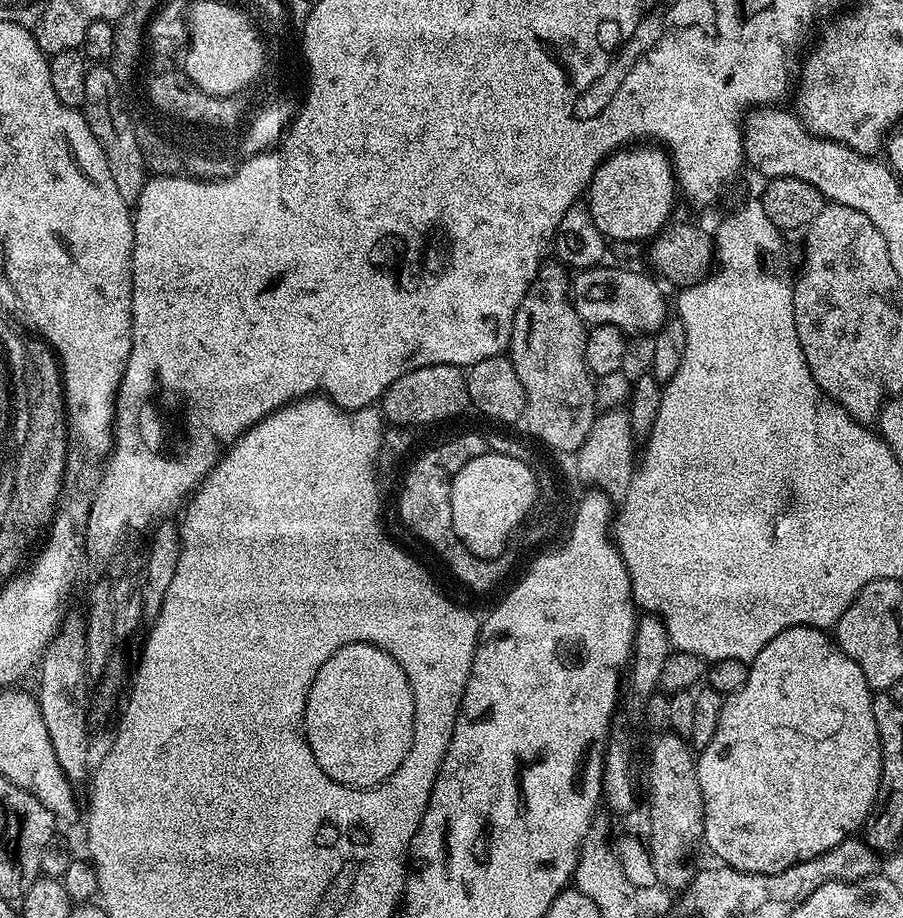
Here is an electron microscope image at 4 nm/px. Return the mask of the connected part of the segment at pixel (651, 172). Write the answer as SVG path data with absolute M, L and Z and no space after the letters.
M624 146L613 151L611 156L607 156L597 166L586 189L588 213L594 218L594 226L598 226L600 233L609 241L647 241L655 237L669 223L668 215L672 212L676 196L678 200L678 185L672 171L672 161L660 146Z

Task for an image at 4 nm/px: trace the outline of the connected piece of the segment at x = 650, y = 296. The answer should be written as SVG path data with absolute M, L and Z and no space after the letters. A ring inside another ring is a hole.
M597 266L583 269L578 278L571 281L571 302L588 326L609 324L620 328L625 334L649 332L655 334L665 327L668 304L664 292L648 276L631 272L628 268ZM665 319L665 320L664 320Z

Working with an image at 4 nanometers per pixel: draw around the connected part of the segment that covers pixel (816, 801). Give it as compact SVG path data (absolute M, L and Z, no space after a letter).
M799 624L796 628L787 628L778 633L770 642L766 642L766 646L762 646L762 650L748 664L748 677L746 678L746 686L742 686L742 690L738 690L734 694L724 697L724 705L722 706L722 714L718 718L718 730L714 730L714 738L710 738L710 742L706 747L699 749L698 759L696 761L698 786L701 787L701 800L704 803L704 834L703 843L708 843L708 848L717 856L721 865L737 868L739 872L753 872L754 874L778 874L782 870L786 870L790 866L794 866L803 860L809 860L815 856L820 856L826 850L837 848L844 840L849 839L853 835L852 832L861 827L867 820L869 812L873 811L876 802L876 791L880 785L880 739L878 738L878 730L874 726L874 710L872 709L873 689L868 687L866 678L862 674L862 670L853 662L848 655L840 647L837 646L835 639L827 631L810 628L807 624Z

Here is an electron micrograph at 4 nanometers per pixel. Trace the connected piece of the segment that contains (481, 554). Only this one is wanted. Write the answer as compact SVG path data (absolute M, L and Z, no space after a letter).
M488 451L466 462L452 480L452 517L460 541L478 558L491 560L499 544L504 544L505 530L520 520L520 511L528 504L531 488L528 468L516 464L516 460L504 460L504 456L494 456Z

